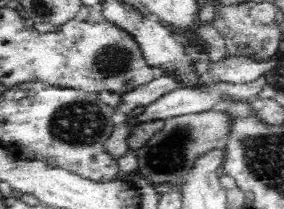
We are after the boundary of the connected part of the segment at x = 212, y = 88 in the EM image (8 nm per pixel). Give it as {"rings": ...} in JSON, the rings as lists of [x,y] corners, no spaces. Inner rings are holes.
{"rings":[[[265,73],[260,74],[253,82],[247,84],[230,84],[225,82],[218,82],[217,84],[203,84],[201,88],[183,88],[175,87],[169,92],[163,93],[163,96],[157,100],[151,101],[147,108],[137,114],[137,116],[127,116],[126,126],[133,127],[137,124],[146,123],[149,121],[165,121],[175,116],[183,116],[184,114],[195,114],[198,112],[207,112],[211,109],[216,109],[219,102],[225,97],[237,97],[242,101],[251,100],[251,97],[261,92],[261,88],[267,83]]]}

